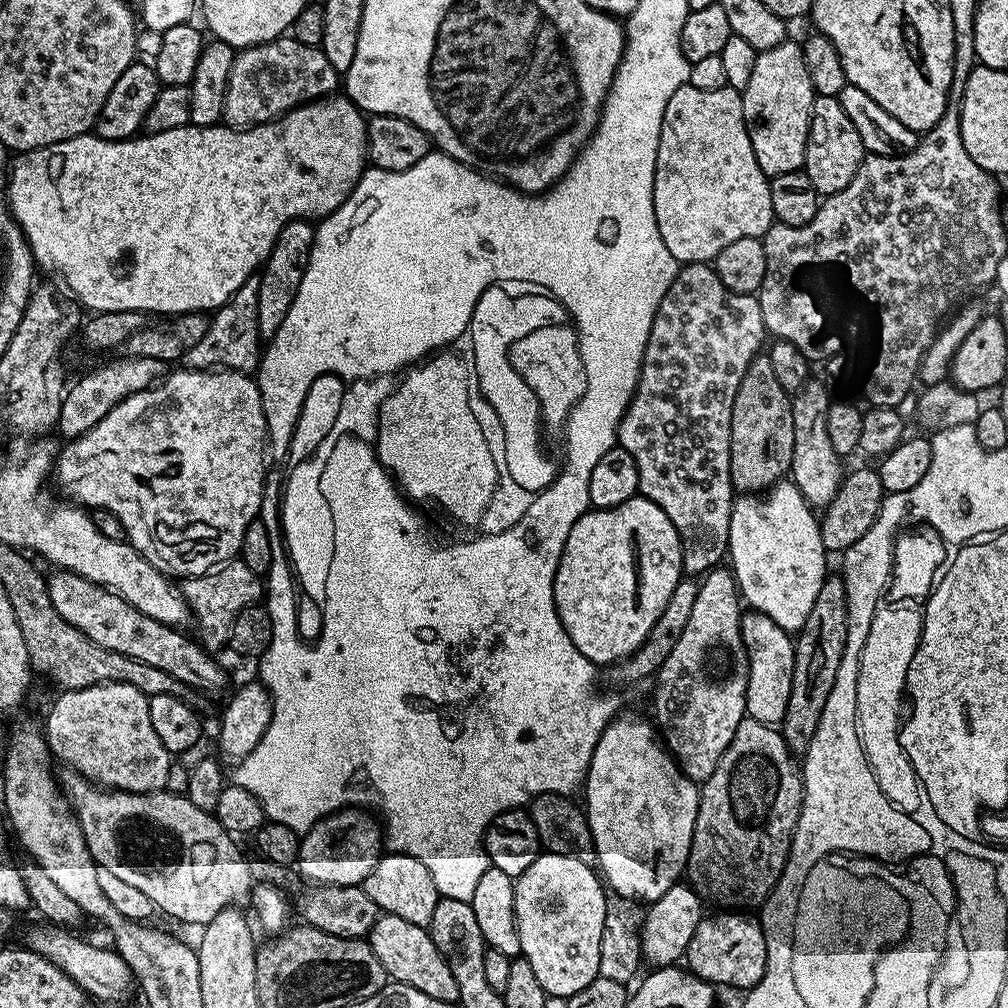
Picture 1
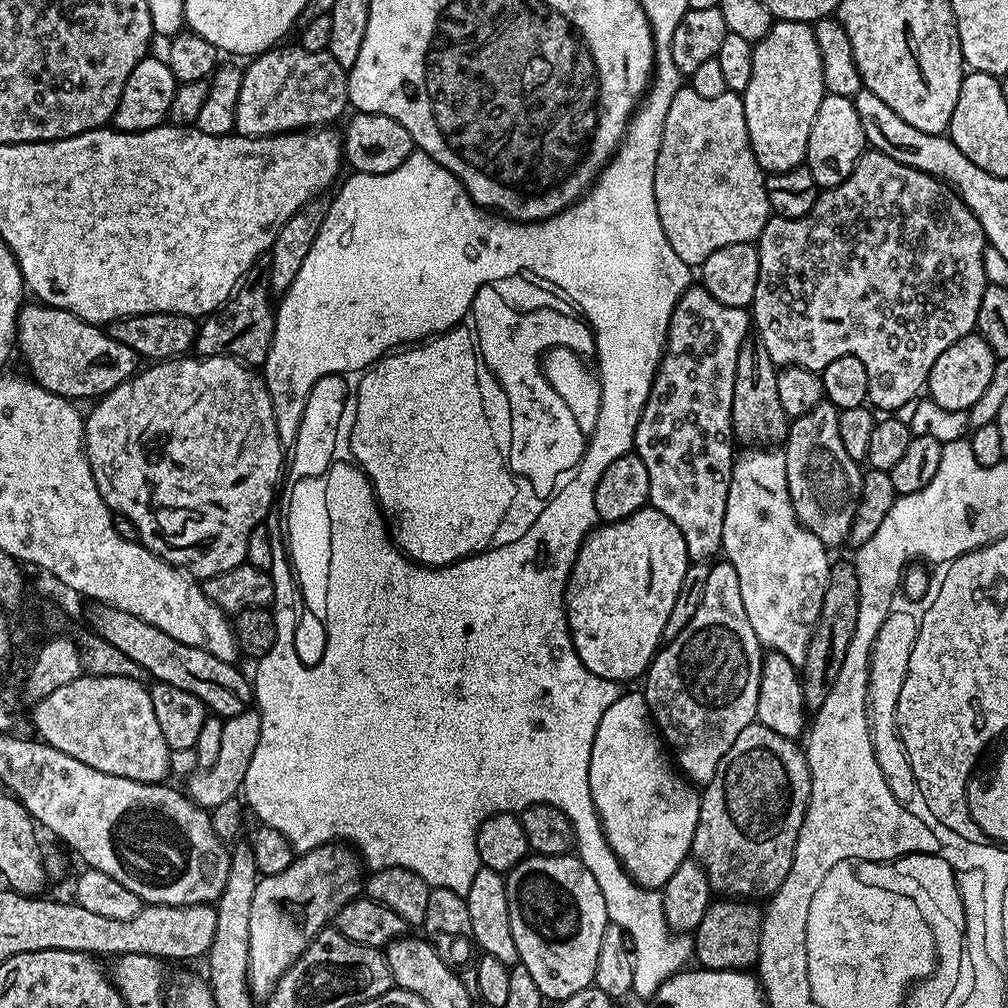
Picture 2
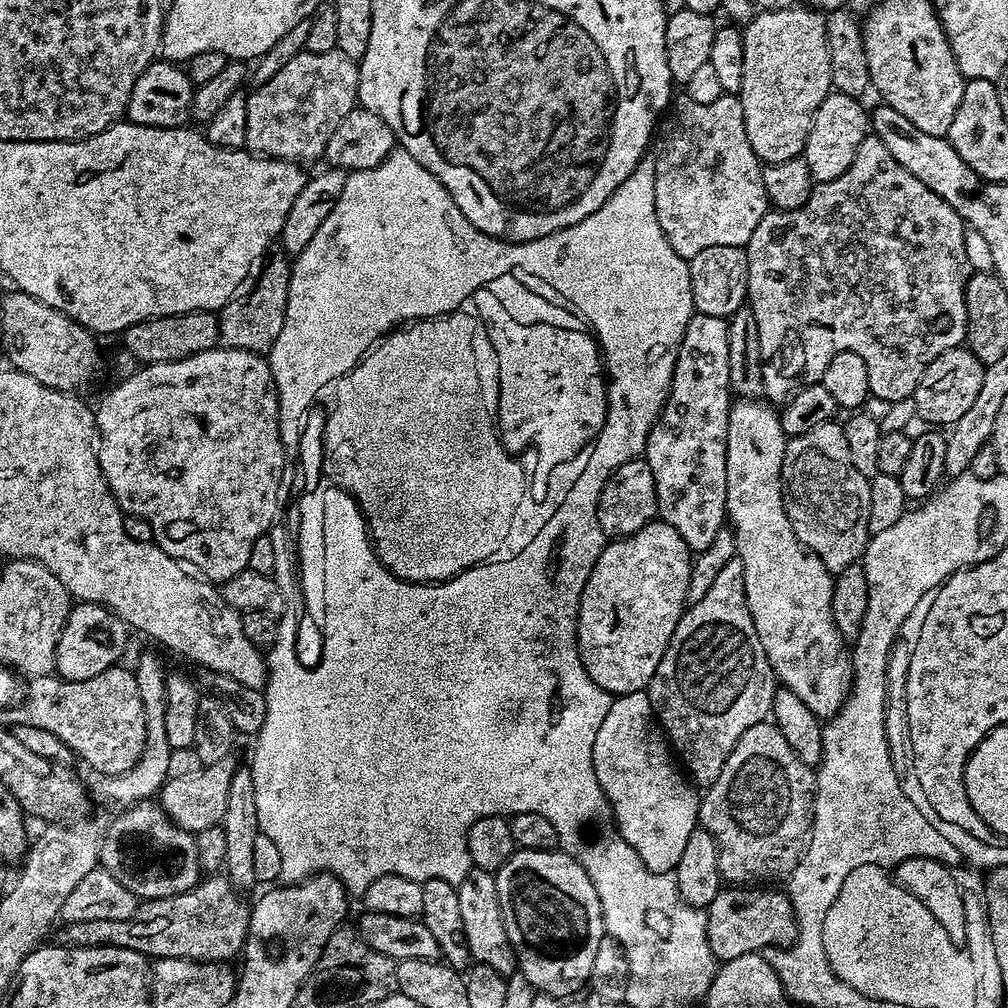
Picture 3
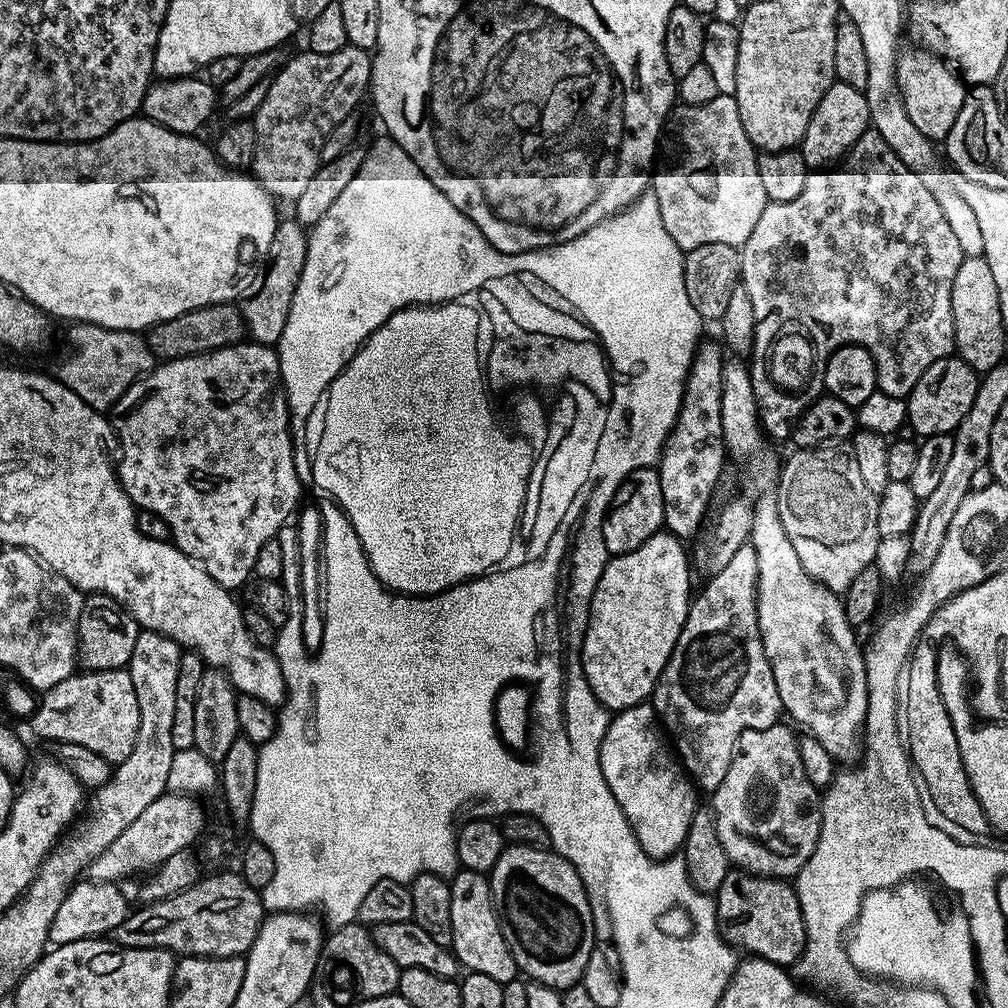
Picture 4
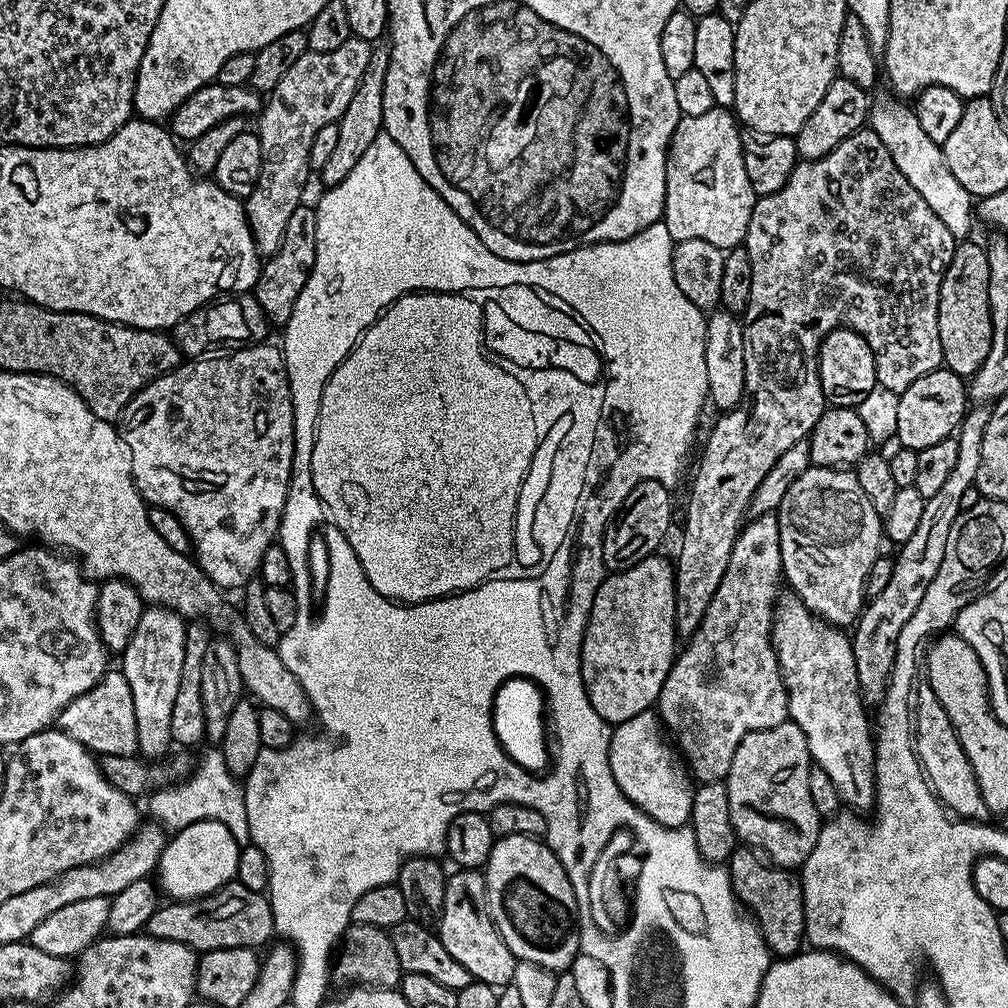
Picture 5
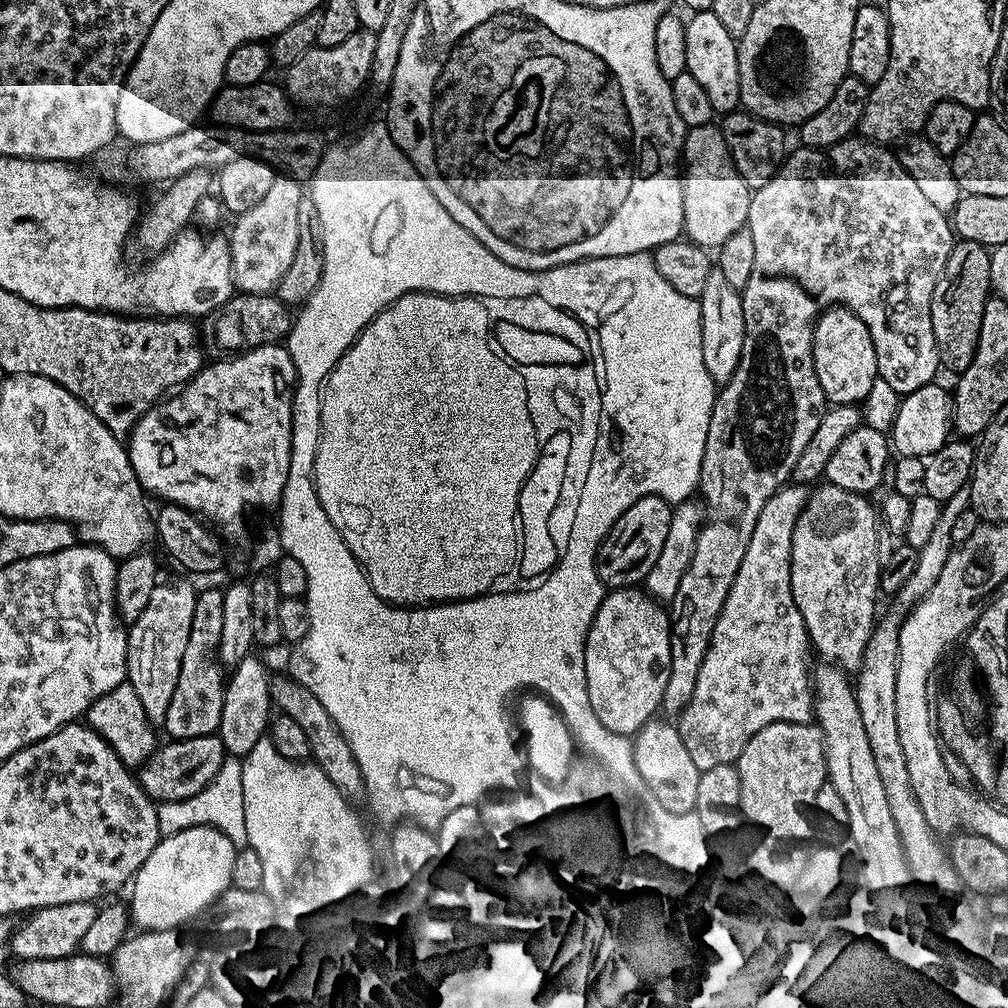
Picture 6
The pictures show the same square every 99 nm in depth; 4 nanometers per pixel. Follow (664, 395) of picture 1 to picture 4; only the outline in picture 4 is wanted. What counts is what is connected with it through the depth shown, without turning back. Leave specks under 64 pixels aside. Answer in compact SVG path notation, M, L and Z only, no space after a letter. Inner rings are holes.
M707 340L696 345L692 365L684 379L680 413L658 461L664 528L681 538L689 538L703 526L708 503L716 492L716 483L724 470L724 456L726 460L722 434L722 370L726 363L726 352L719 343L716 345L714 341Z

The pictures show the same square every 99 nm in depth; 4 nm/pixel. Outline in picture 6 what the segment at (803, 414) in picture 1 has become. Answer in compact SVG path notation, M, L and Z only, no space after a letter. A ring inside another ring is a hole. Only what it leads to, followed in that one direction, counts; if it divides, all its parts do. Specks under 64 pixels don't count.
M827 482L818 487L809 493L798 522L795 523L794 538L791 539L791 592L794 594L795 605L806 622L808 639L813 649L817 649L826 659L823 661L835 664L846 674L854 674L860 669L862 654L868 645L878 614L876 600L880 598L882 567L880 553L878 554L878 512L863 493L842 490Z

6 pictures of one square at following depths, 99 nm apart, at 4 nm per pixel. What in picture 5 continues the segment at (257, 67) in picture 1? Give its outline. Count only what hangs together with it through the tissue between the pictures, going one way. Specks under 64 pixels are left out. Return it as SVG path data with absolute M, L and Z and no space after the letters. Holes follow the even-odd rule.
M355 38L342 42L338 50L302 54L282 82L267 93L258 113L258 135L262 146L262 170L255 188L246 198L248 225L261 257L272 256L286 234L286 222L304 197L310 169L310 146L322 126L330 126L342 118L346 105L358 90L358 82L370 62L373 45Z

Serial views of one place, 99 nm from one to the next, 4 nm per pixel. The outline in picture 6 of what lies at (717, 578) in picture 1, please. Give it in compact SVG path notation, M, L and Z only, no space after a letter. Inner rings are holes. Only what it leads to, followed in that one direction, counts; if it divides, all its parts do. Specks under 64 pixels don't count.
M792 482L776 491L766 506L762 506L762 514L758 514L754 522L754 534L750 534L750 546L746 546L746 555L742 557L742 566L738 566L734 584L714 622L698 680L694 682L694 694L690 694L690 702L678 714L682 746L686 746L690 759L701 773L714 766L735 764L746 742L750 742L758 730L774 722L807 724L813 719L814 680L810 668L808 672L810 641L806 622L791 592L791 539L809 493L805 485Z

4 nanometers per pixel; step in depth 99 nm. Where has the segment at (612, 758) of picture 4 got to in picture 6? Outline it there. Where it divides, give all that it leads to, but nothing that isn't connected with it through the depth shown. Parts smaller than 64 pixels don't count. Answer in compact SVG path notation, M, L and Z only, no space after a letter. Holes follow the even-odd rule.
M653 718L640 727L630 744L632 761L642 782L648 787L648 793L666 811L674 814L693 811L701 772L698 766L694 766L686 746L682 746L679 727L675 723L666 724L660 719Z

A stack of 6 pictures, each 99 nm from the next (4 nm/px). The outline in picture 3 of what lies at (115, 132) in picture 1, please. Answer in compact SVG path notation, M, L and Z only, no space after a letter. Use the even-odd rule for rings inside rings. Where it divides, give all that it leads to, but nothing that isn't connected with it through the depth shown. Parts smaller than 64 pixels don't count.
M194 55L186 61L188 76L179 63L157 58L134 82L134 90L130 90L127 119L133 124L141 124L147 128L178 128L187 125L192 110L192 94L194 85L215 78L225 66L220 58L205 58L205 55Z

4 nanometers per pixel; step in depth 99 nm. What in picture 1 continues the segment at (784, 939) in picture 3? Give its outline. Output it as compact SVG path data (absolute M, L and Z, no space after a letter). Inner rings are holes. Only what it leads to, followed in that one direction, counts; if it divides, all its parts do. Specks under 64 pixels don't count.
M716 910L713 916L705 915L698 922L698 930L694 930L694 938L690 938L690 946L684 952L684 960L689 972L713 986L725 984L728 988L753 988L766 974L766 938L764 927L755 915L744 910Z

